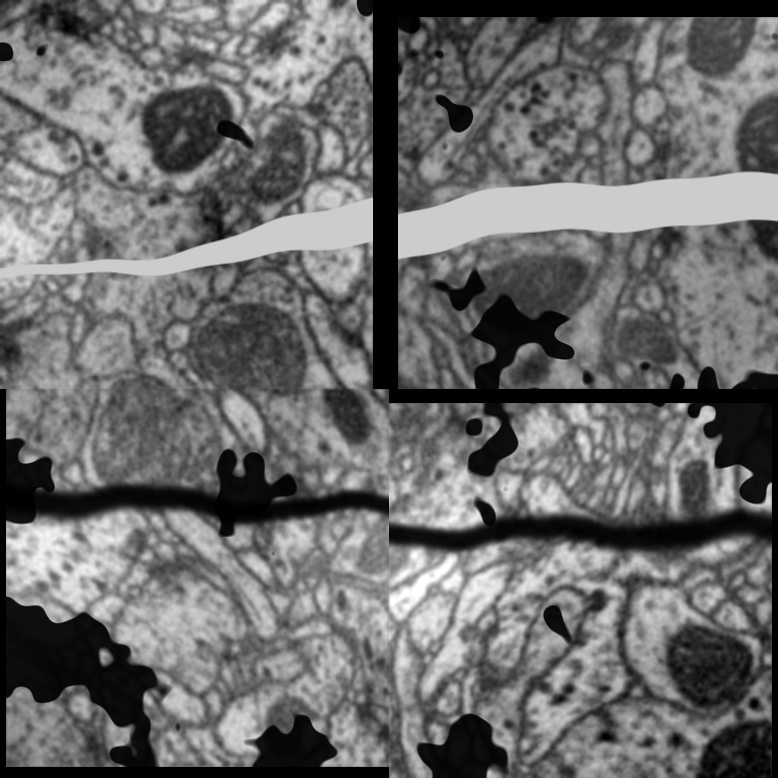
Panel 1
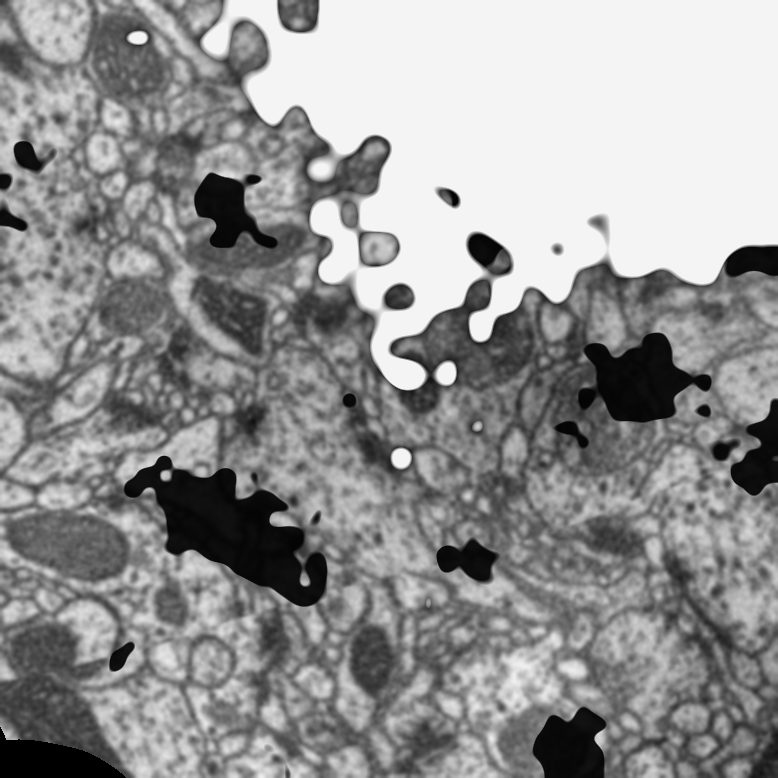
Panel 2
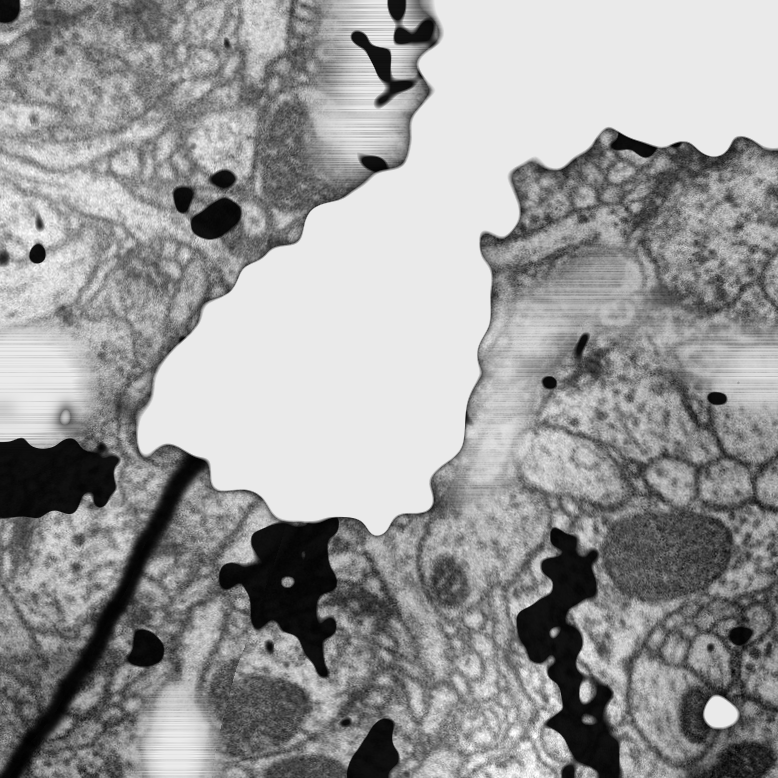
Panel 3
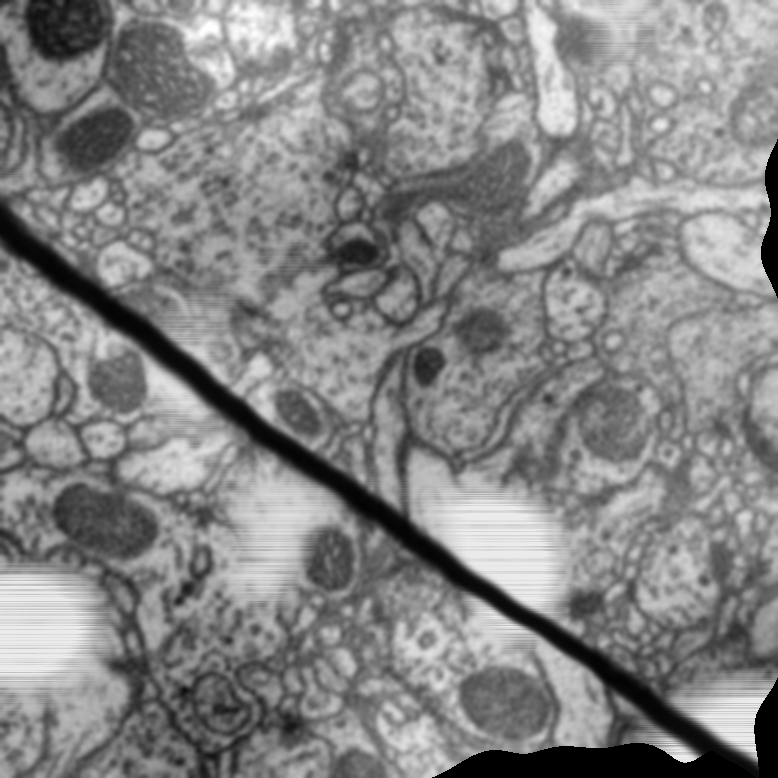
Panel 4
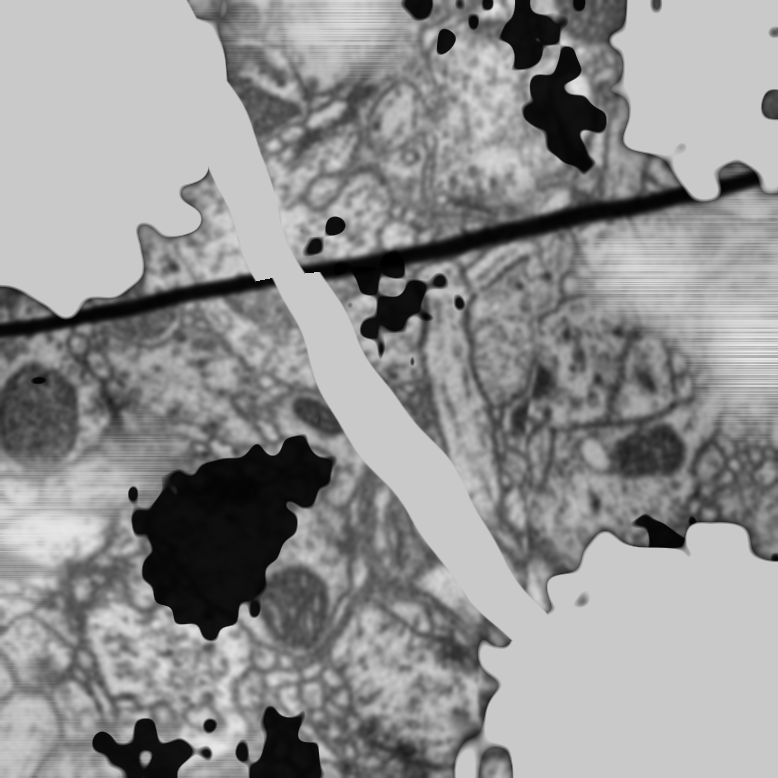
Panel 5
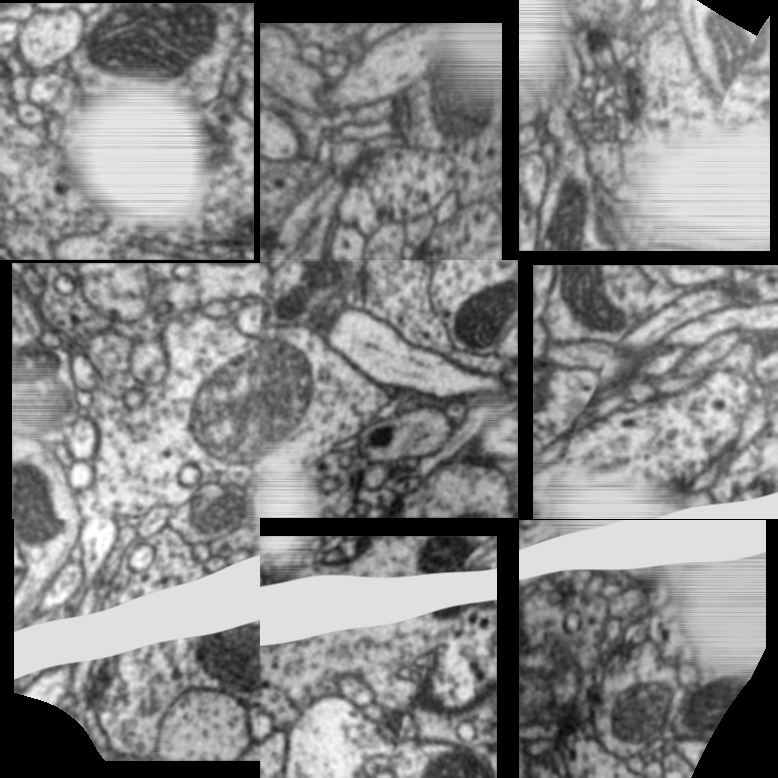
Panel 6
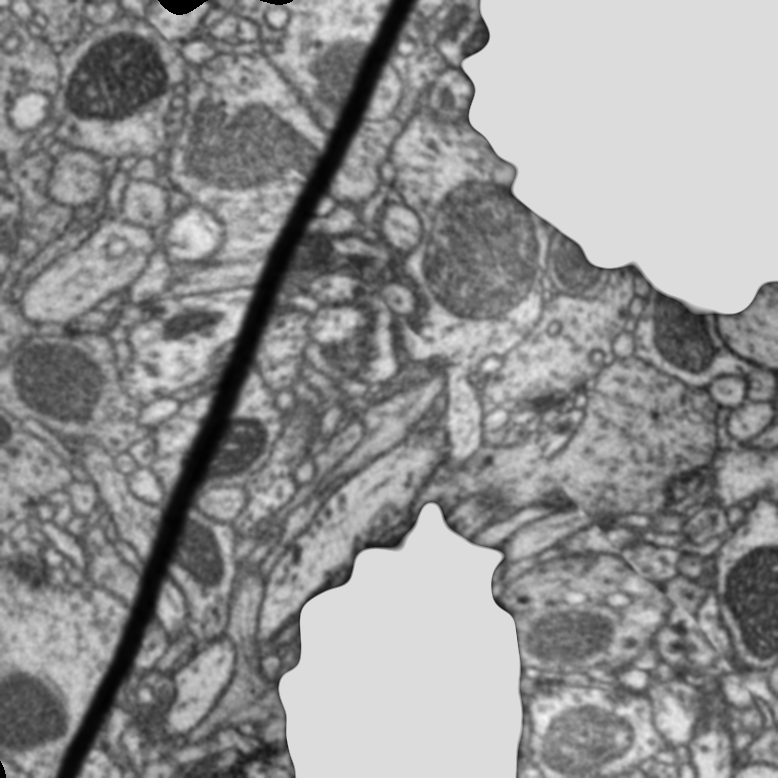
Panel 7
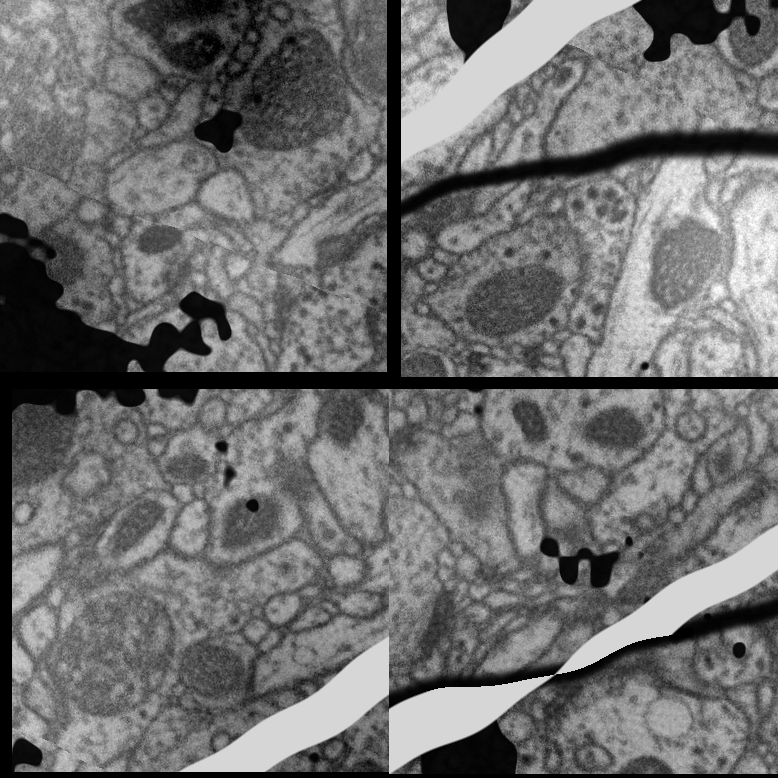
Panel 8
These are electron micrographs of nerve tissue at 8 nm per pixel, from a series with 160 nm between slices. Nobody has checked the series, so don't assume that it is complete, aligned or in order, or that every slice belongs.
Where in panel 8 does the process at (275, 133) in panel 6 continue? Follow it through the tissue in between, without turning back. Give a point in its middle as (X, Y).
(225, 194)

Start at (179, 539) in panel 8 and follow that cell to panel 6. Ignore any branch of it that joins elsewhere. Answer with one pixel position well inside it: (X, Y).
(82, 446)

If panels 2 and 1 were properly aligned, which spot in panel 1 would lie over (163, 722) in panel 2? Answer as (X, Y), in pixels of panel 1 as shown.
(602, 761)

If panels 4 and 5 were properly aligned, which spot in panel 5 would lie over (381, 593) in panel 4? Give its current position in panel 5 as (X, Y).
(357, 652)

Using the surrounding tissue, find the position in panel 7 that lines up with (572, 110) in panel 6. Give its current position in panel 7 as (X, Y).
(76, 509)

